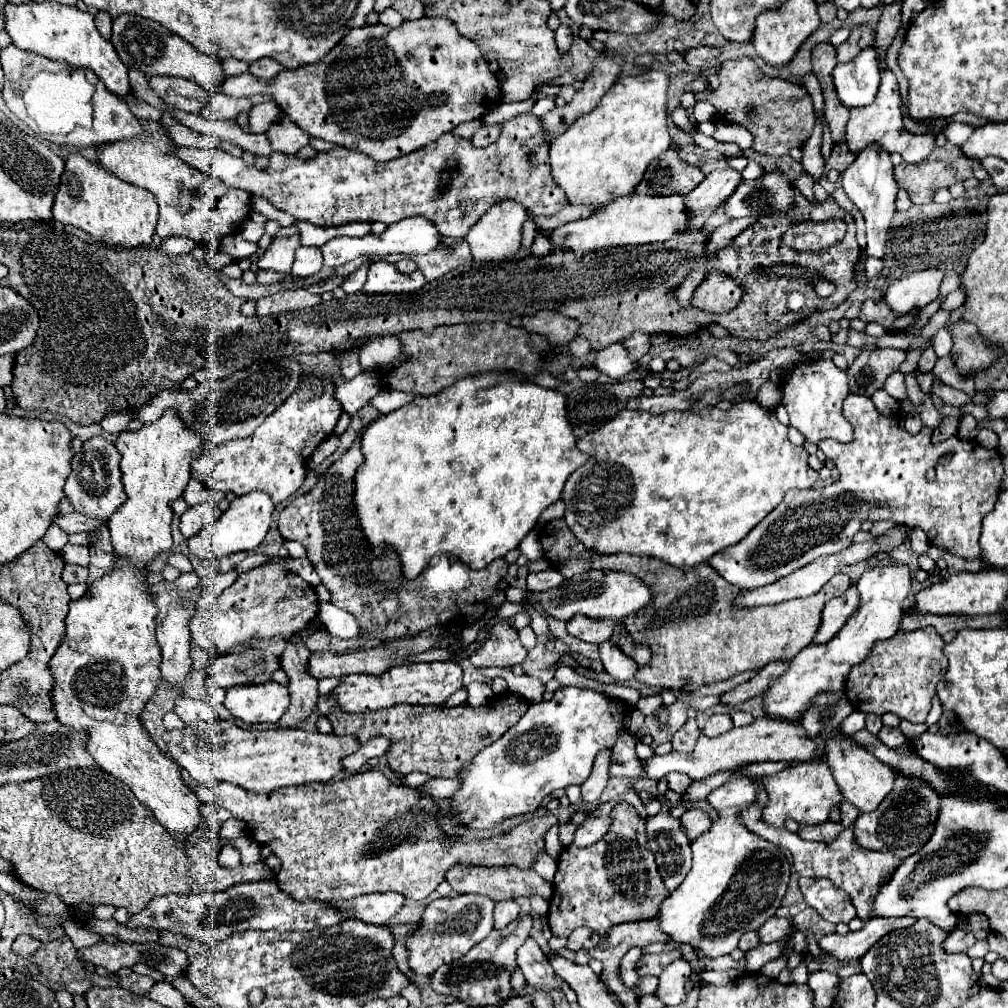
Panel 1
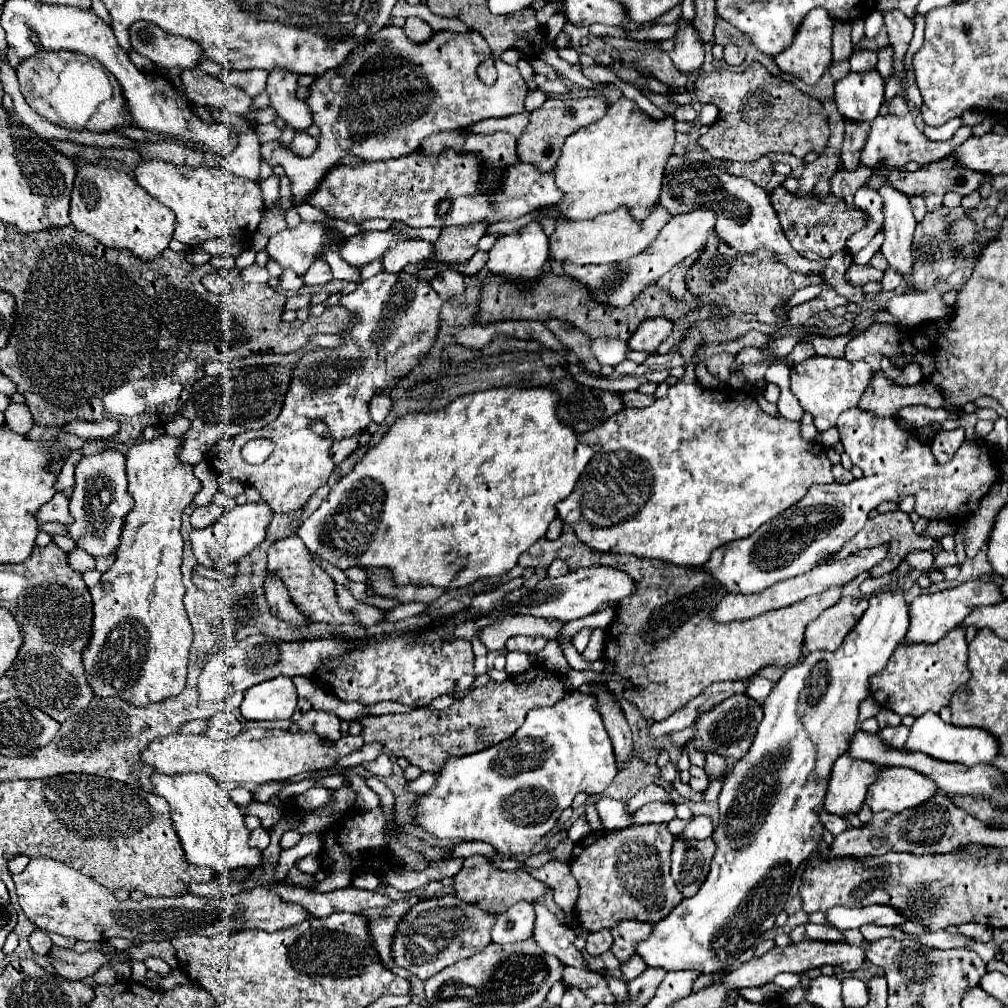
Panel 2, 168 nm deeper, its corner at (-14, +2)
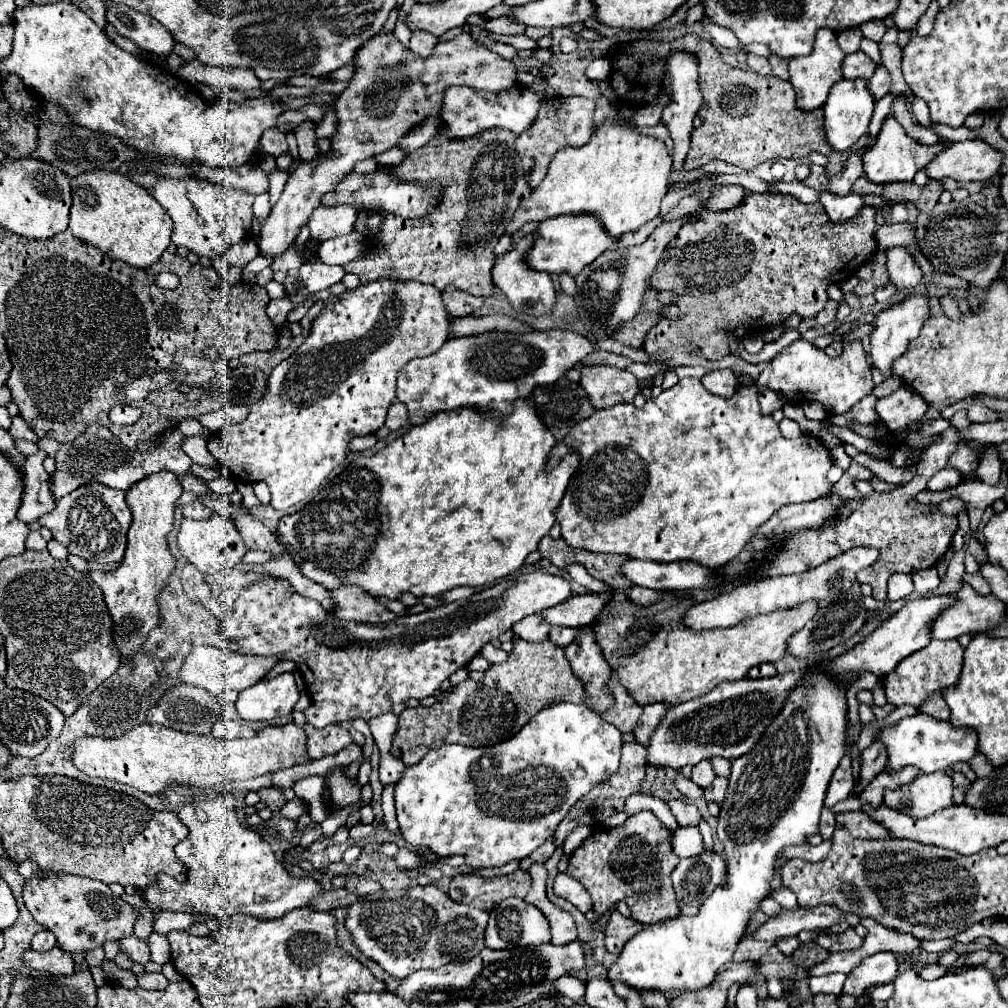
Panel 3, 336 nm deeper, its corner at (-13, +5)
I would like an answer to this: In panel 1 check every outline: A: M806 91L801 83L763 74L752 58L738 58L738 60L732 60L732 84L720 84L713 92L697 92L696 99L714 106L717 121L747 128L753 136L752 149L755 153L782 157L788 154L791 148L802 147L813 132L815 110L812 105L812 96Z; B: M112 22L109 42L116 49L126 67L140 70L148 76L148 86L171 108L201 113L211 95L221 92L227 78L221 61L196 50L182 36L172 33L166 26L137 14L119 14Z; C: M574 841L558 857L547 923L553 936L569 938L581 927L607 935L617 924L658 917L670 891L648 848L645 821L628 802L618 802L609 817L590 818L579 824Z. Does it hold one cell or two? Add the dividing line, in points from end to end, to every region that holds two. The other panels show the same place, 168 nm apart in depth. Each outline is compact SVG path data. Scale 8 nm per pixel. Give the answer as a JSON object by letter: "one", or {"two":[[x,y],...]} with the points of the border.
{"A":"one","B":{"two":[[149,77],[167,75],[191,79],[210,95]]},"C":{"two":[[609,816],[610,823],[607,832],[600,839],[587,846],[571,845]]}}

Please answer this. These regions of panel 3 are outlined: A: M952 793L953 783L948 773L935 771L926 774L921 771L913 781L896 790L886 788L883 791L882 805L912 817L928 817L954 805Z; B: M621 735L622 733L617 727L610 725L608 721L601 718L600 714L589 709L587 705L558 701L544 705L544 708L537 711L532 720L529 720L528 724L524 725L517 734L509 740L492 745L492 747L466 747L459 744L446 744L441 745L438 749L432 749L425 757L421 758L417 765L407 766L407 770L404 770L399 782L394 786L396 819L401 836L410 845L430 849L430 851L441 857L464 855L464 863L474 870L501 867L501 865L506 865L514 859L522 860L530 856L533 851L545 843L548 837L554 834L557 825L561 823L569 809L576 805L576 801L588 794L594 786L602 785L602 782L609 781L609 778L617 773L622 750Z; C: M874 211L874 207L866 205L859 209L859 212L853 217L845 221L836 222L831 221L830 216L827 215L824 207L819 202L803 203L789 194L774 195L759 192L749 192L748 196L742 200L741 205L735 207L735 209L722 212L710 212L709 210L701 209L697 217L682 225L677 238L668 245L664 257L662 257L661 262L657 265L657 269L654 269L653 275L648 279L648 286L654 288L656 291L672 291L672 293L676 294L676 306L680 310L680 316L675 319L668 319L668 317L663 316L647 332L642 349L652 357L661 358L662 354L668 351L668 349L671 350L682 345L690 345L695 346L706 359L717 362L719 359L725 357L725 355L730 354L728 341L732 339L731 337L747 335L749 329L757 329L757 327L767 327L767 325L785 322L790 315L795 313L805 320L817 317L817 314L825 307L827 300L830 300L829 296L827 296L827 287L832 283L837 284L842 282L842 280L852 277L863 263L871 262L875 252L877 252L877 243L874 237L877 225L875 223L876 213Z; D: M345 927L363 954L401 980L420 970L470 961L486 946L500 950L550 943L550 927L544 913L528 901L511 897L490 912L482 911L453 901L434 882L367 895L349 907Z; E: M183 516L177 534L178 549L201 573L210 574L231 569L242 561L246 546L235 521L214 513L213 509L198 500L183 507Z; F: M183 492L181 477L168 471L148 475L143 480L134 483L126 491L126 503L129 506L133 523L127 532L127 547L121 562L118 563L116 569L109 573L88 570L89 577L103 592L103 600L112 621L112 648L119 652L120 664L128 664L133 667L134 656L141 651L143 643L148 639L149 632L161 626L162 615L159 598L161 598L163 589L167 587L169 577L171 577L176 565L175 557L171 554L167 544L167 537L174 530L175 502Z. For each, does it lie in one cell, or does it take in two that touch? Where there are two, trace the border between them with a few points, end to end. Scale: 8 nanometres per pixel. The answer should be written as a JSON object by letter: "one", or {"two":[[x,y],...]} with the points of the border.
{"A":"one","B":"one","C":"one","D":{"two":[[490,912],[483,933],[486,945]]},"E":{"two":[[214,513],[208,518],[201,520],[184,518]]},"F":"one"}

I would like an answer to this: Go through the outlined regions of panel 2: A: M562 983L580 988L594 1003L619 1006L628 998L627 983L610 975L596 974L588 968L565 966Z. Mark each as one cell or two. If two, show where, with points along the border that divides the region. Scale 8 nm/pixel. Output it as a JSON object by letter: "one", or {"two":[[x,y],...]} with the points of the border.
{"A":{"two":[[604,976],[605,982],[616,997],[617,1005]]}}

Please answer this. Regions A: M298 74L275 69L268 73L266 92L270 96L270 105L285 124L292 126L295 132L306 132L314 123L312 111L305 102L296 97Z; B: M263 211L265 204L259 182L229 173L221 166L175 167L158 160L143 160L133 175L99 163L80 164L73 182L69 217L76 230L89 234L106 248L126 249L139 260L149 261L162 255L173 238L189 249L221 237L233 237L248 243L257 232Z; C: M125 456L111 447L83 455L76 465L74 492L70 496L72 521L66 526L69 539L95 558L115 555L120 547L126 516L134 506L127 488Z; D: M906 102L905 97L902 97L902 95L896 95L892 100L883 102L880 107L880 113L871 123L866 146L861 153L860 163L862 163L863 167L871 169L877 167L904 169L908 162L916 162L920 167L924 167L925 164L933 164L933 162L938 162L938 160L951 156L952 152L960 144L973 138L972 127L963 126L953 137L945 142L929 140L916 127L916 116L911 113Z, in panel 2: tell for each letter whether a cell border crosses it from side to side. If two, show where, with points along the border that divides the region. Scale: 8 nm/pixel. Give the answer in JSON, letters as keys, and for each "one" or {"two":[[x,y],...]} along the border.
{"A":"one","B":{"two":[[133,175],[153,197],[163,203],[175,215],[173,237]]},"C":"one","D":"one"}

